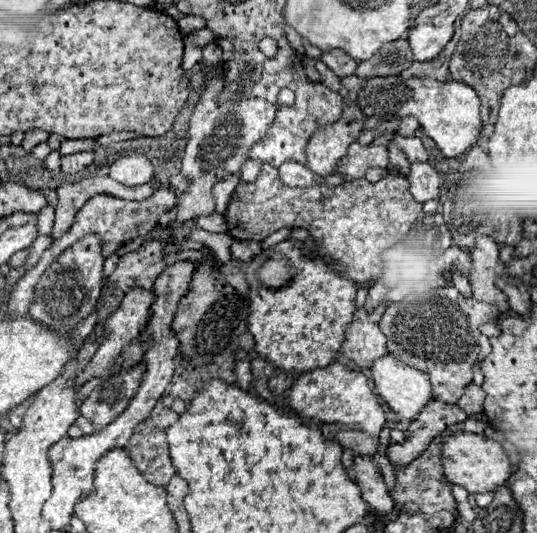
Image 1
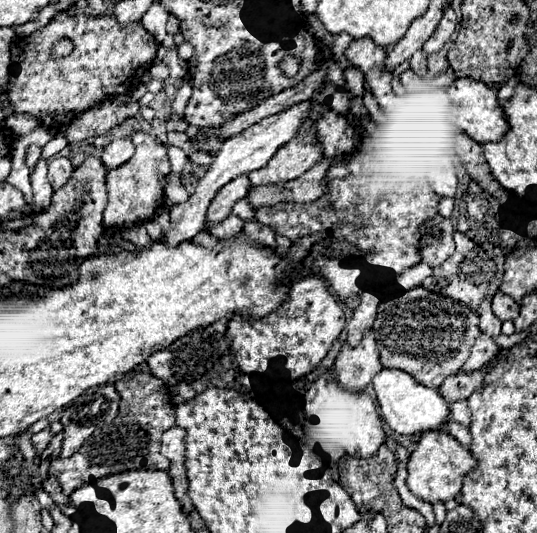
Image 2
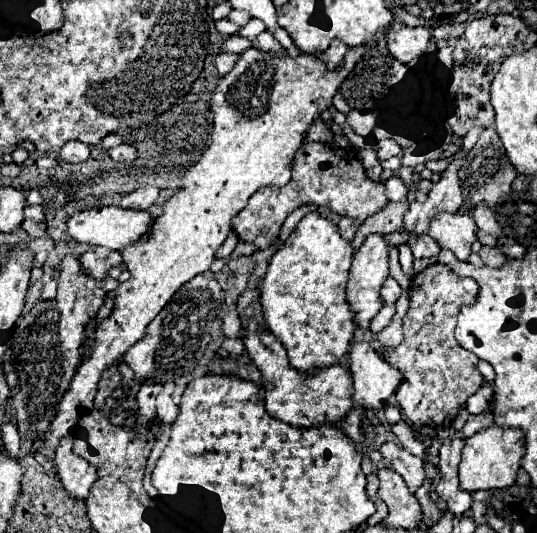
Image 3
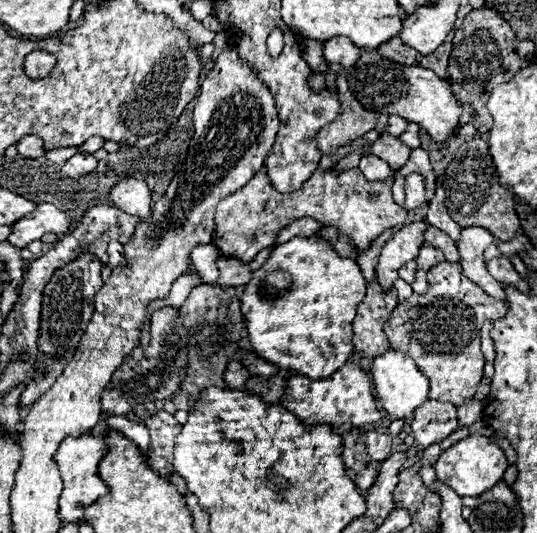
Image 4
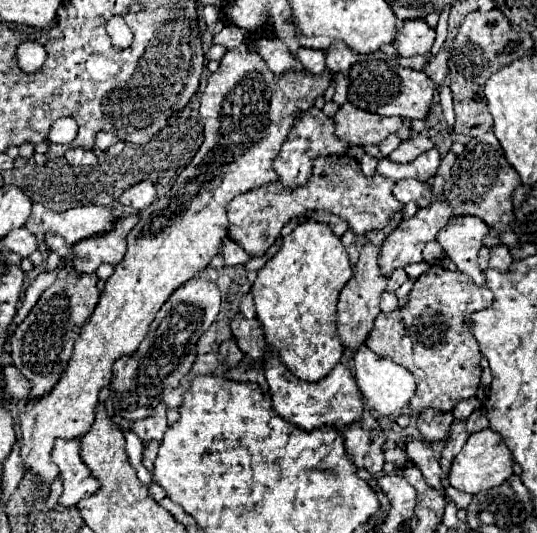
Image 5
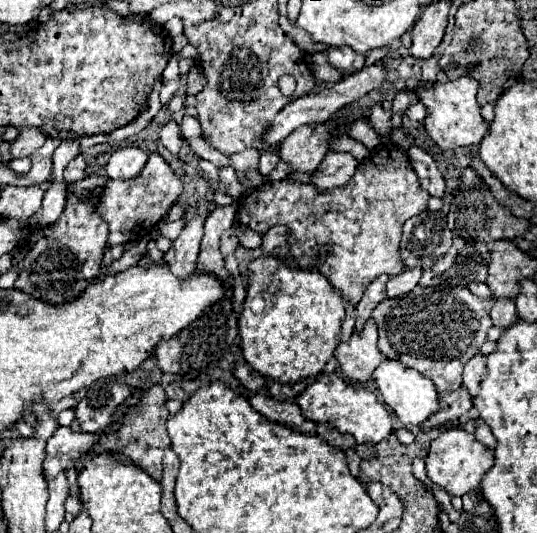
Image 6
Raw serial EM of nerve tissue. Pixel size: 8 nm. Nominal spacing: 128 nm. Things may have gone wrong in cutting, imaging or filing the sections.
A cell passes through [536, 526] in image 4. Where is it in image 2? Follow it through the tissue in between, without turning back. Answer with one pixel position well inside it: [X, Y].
[519, 427]

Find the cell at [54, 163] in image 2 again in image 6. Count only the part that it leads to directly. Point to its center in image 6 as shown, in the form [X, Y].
[76, 171]

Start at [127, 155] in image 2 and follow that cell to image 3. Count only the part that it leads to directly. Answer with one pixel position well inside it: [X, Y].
[142, 199]

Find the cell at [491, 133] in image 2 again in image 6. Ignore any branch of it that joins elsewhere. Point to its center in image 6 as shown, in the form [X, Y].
[455, 120]

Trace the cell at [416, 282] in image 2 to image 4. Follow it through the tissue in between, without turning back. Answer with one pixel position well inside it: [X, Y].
[404, 290]

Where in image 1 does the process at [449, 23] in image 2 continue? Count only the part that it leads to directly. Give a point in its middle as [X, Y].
[433, 29]

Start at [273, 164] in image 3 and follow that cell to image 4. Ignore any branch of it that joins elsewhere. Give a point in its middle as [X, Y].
[234, 123]

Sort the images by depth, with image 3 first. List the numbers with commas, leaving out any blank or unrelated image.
3, 5, 4, 1, 6, 2

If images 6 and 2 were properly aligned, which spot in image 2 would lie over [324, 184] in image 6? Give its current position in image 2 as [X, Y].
[329, 183]

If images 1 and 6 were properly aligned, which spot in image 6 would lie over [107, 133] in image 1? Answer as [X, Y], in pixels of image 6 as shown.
[105, 136]

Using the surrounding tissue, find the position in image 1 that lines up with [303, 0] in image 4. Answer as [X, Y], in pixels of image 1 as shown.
[302, 12]

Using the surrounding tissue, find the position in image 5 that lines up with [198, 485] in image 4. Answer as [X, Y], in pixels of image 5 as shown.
[177, 487]

